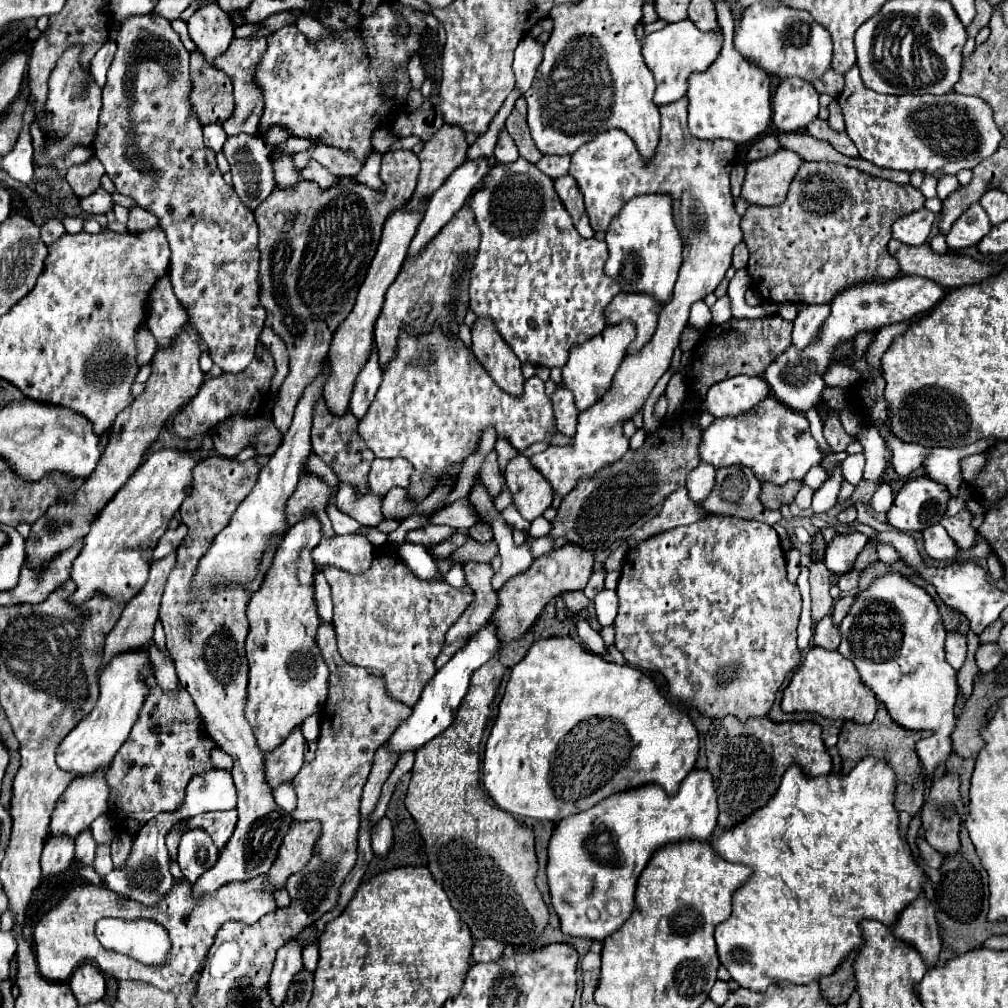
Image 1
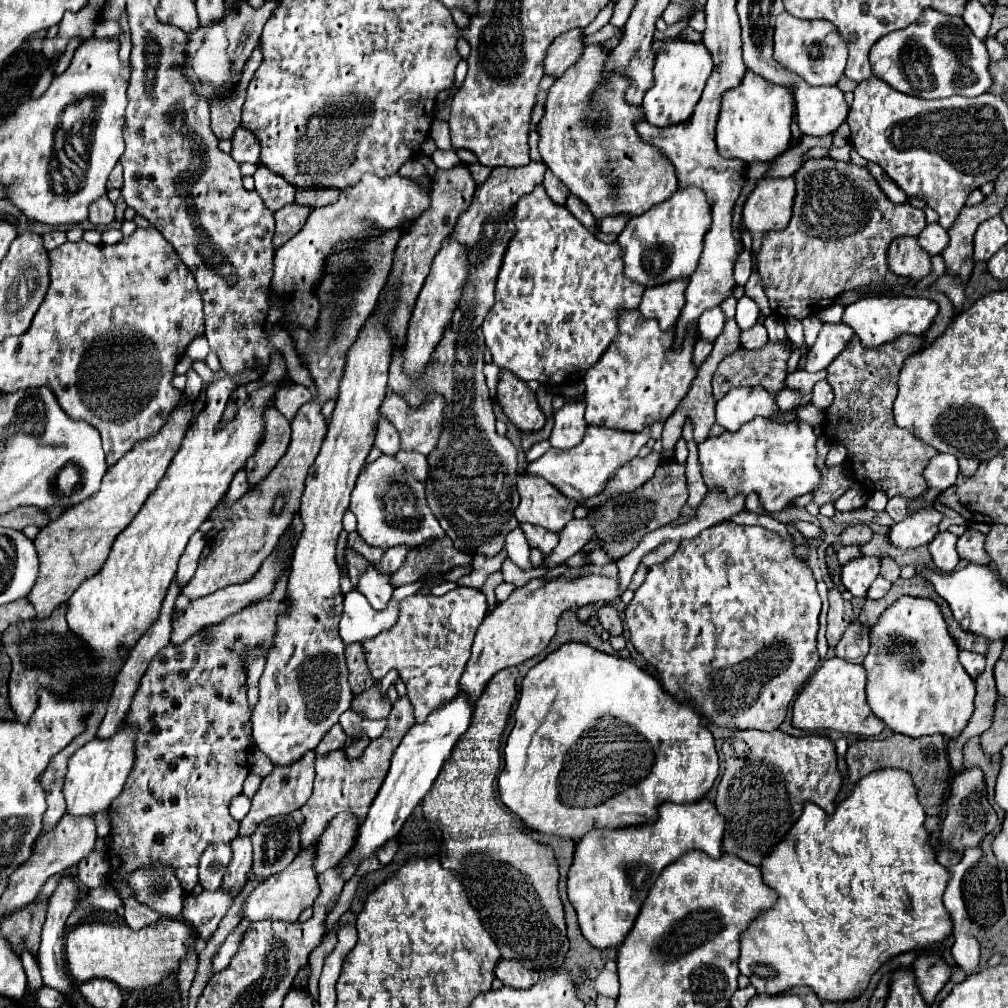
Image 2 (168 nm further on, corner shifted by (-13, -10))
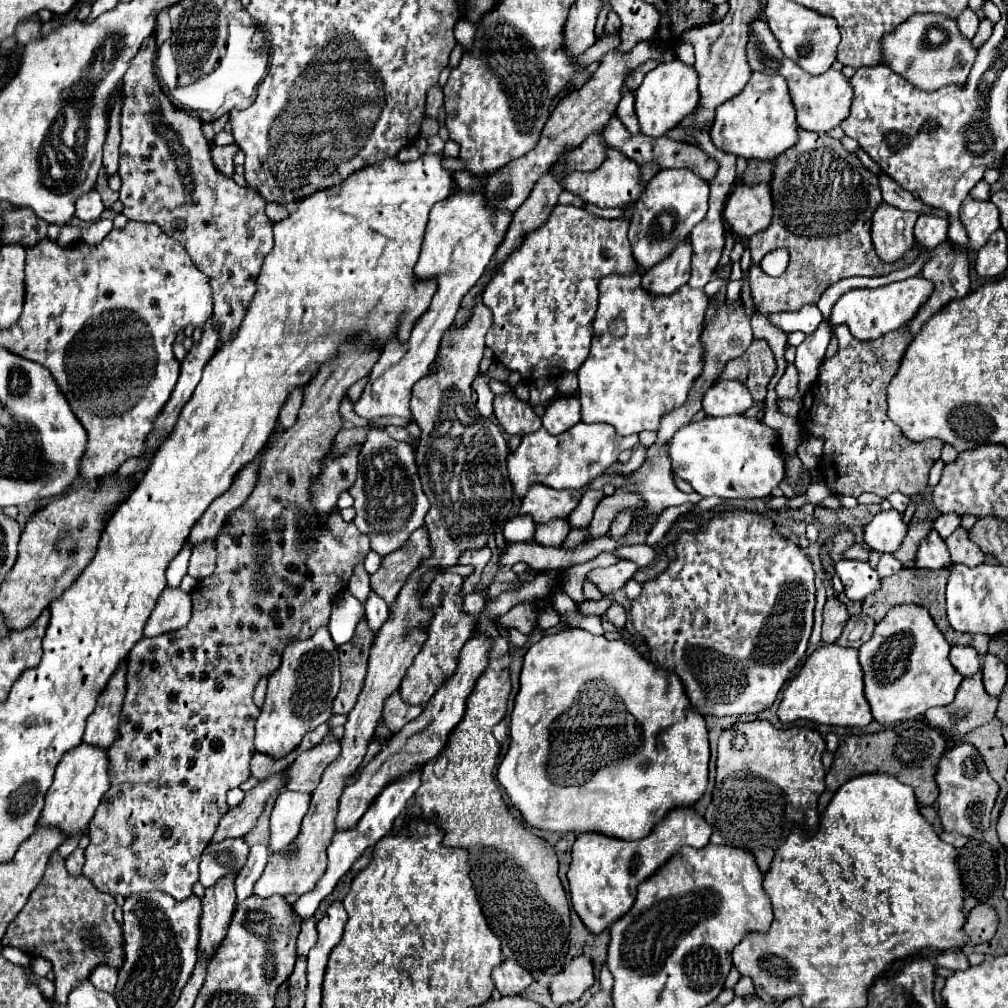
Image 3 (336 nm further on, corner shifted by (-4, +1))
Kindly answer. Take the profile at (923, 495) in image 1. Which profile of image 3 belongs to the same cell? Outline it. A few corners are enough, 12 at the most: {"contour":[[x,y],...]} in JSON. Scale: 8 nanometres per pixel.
{"contour":[[896,510],[878,512],[864,528],[866,546],[898,550],[908,522]]}

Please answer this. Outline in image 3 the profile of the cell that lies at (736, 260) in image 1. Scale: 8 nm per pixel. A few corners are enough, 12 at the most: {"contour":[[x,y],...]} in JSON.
{"contour":[[770,182],[738,184],[724,218],[750,238],[772,222]]}

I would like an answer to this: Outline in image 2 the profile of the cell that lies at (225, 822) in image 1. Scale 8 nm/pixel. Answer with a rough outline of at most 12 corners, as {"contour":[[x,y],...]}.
{"contour":[[249,837],[231,841],[233,859],[221,887],[239,893],[253,867]]}

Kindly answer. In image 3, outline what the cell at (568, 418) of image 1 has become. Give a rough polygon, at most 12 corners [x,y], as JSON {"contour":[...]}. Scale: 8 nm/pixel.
{"contour":[[576,396],[552,400],[542,416],[550,434],[566,432],[580,420]]}

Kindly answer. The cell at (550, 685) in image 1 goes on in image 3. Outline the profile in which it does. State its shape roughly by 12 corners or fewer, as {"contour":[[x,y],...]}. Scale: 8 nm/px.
{"contour":[[622,640],[532,644],[496,774],[540,830],[638,840],[708,732]]}

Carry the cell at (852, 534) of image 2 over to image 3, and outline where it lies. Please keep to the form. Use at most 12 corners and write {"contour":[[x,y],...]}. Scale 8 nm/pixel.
{"contour":[[848,528],[832,538],[832,560],[838,562],[842,552],[854,544]]}

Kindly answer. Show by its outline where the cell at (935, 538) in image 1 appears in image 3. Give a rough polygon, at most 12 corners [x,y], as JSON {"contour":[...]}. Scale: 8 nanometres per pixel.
{"contour":[[932,528],[920,542],[918,568],[948,568],[948,546]]}

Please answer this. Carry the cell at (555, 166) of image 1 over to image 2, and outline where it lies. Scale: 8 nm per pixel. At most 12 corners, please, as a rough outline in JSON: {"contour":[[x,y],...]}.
{"contour":[[545,173],[543,187],[551,201],[565,205],[569,191],[553,173]]}

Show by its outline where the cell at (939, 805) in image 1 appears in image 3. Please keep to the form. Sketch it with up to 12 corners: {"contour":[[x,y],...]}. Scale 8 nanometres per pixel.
{"contour":[[974,746],[940,760],[942,828],[970,838],[988,830],[998,784]]}

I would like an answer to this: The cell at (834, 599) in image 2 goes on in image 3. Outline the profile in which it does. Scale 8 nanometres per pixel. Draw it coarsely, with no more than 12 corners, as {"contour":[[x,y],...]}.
{"contour":[[838,598],[824,606],[822,642],[836,642],[848,620]]}

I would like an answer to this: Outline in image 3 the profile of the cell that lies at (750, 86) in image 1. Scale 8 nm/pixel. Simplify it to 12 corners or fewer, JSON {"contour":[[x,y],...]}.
{"contour":[[754,72],[716,108],[716,148],[772,160],[796,142],[782,76]]}

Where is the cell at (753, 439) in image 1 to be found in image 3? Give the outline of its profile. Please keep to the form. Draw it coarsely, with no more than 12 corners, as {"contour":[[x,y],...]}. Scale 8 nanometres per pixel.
{"contour":[[744,414],[690,422],[672,470],[700,496],[768,498],[780,432]]}

